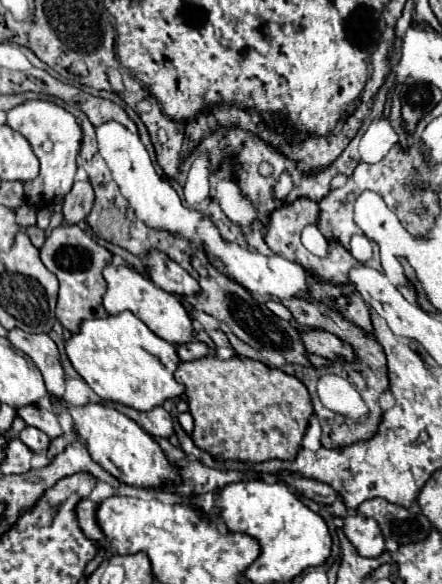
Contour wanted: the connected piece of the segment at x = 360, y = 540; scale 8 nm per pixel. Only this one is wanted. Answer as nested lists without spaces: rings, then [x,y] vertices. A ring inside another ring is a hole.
[[[351,514],[343,518],[345,522],[345,534],[351,540],[351,544],[357,548],[357,552],[365,558],[379,558],[385,548],[385,538],[373,518],[363,518],[357,514]]]

